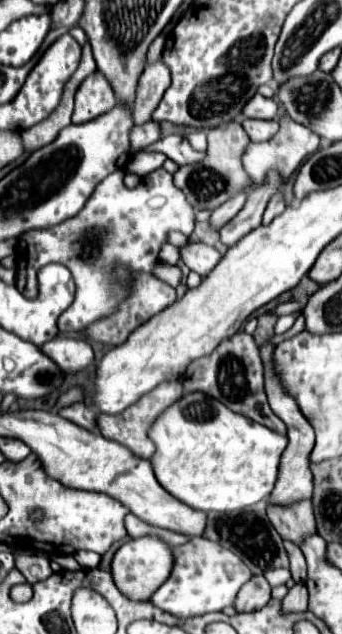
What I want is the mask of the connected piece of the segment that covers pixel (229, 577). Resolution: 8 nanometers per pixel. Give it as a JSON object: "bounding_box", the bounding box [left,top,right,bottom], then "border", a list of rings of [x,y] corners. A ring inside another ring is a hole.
{"bounding_box":[151,538,251,618],"border":[[[191,538],[187,544],[173,548],[171,576],[151,596],[151,602],[157,608],[165,608],[169,614],[175,614],[179,618],[219,612],[221,608],[233,606],[235,594],[249,578],[251,570],[237,554],[207,538]]]}

